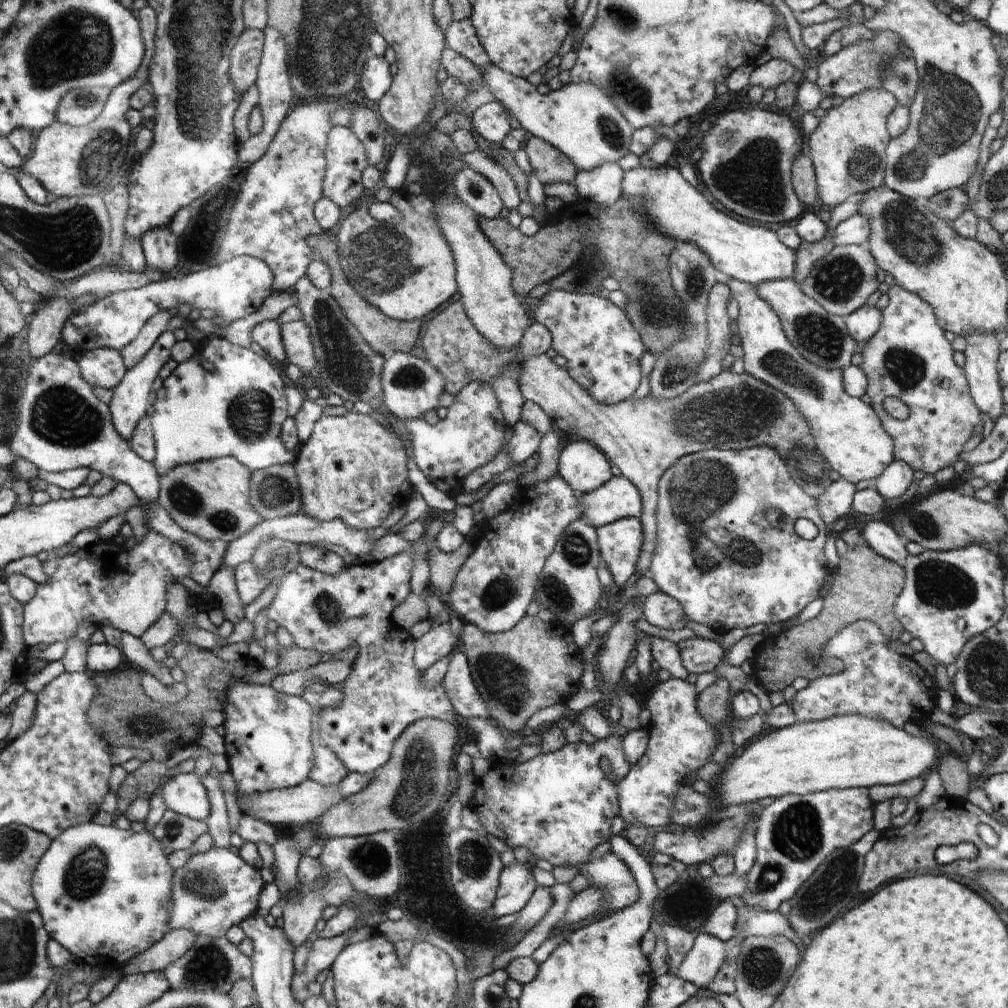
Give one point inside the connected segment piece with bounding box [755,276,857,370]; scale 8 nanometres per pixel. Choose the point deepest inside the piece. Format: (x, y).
(822, 338)

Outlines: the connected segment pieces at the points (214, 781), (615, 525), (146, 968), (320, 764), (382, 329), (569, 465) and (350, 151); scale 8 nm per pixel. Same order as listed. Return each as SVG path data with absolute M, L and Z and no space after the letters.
M207 774L204 776L204 784L208 787L214 804L212 816L208 818L207 823L211 826L211 835L215 841L215 848L224 850L232 847L232 828L230 828L230 814L226 806L226 798L222 784L217 777Z
M622 518L598 528L599 549L613 582L622 588L636 577L643 553L644 527L638 518Z
M171 930L158 944L127 964L123 968L125 975L166 970L168 966L172 966L192 950L198 937L198 934L192 930Z
M315 734L312 738L312 746L315 747L315 766L311 770L311 780L322 786L336 784L349 773L343 762L331 750L328 750L322 742L322 738Z
M328 236L324 240L320 238L310 238L308 242L312 242L312 246L316 246L316 253L320 253L317 257L326 263L326 266L330 267L331 272L331 288L329 289L332 298L339 303L340 310L343 311L344 316L360 330L360 334L364 336L364 340L380 354L384 354L384 358L390 358L392 354L396 351L402 351L409 353L418 336L420 336L420 328L422 328L422 321L416 319L413 321L400 321L394 318L390 318L388 315L385 315L383 311L378 310L374 304L368 302L366 298L359 291L356 291L350 283L346 282L346 276L340 268L339 258L340 258L340 246L338 246L338 236L337 245L334 236Z
M571 441L559 454L558 473L576 492L586 494L613 477L611 461L587 441Z
M336 125L328 134L326 158L327 173L324 174L323 198L336 202L336 206L340 208L348 208L351 204L356 204L362 195L367 194L361 181L362 172L371 164L366 156L366 148L358 138L355 138L350 128Z

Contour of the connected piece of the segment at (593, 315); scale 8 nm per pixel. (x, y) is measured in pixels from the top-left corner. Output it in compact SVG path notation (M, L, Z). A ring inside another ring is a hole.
M550 290L538 306L533 305L532 313L534 320L551 332L551 348L566 358L568 374L592 398L606 405L631 398L640 385L640 360L645 346L625 311L600 295Z

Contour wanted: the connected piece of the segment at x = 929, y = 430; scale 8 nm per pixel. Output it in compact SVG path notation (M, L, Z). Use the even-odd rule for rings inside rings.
M898 284L887 293L889 302L881 311L882 324L866 342L859 367L868 379L866 394L872 400L873 409L895 442L895 458L907 462L914 471L934 475L940 468L956 463L983 416L970 398L965 370L952 360L952 346L944 338L944 329L938 326L932 306ZM886 396L900 398L910 408L906 420L892 418L882 408Z

